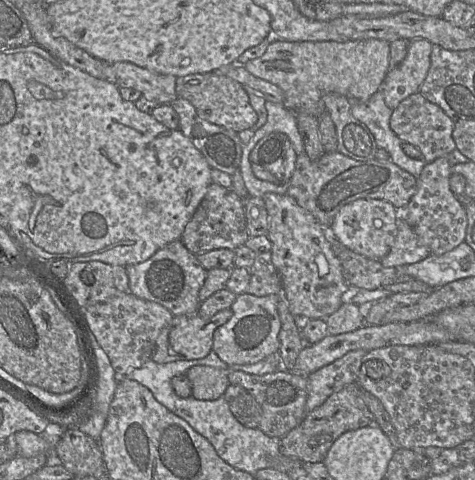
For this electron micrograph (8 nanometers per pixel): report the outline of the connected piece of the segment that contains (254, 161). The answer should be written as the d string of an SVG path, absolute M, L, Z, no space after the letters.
M272 133L258 141L249 161L258 179L281 184L289 182L296 156L291 142L284 134Z

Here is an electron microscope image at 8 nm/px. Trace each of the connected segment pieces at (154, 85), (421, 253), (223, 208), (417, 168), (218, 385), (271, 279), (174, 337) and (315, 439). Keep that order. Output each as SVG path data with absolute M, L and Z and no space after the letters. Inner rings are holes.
M116 62L111 64L111 68L118 88L133 88L159 105L171 104L178 97L175 76L157 74L131 62Z
M402 215L397 220L394 244L379 262L383 267L398 267L417 263L429 255L429 250L419 242L412 227Z
M211 183L191 219L185 225L180 240L190 252L198 255L218 248L234 250L245 244L248 238L245 201L232 189Z
M382 91L372 95L366 102L353 101L351 103L352 116L368 127L377 146L389 153L390 161L411 173L418 180L427 163L424 159L413 159L404 153L403 142L390 127L392 109L385 104Z
M196 365L185 372L192 387L192 397L198 400L216 400L223 396L230 382L228 370Z
M270 251L257 253L249 272L247 293L261 297L283 292L281 279L272 263Z
M231 308L221 310L209 319L198 314L174 316L160 332L151 359L164 364L204 358L212 350L214 331L231 316Z
M351 383L331 394L320 406L309 412L303 421L281 439L282 455L297 458L303 463L323 462L330 447L346 431L363 428L374 423L358 383Z

